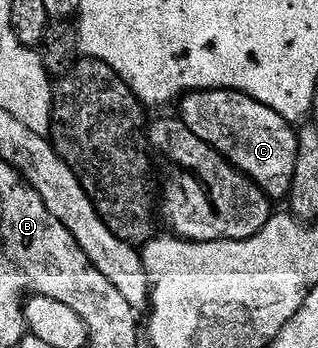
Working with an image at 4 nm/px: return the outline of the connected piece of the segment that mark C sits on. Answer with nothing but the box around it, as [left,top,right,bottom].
[179,89,297,199]

